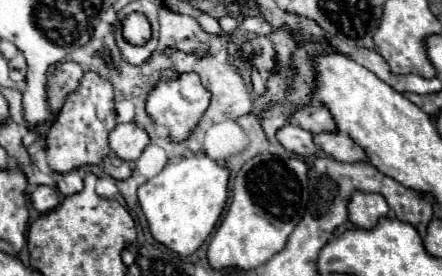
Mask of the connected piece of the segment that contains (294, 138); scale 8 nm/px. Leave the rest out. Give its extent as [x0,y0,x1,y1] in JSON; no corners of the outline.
[276,124,318,156]

